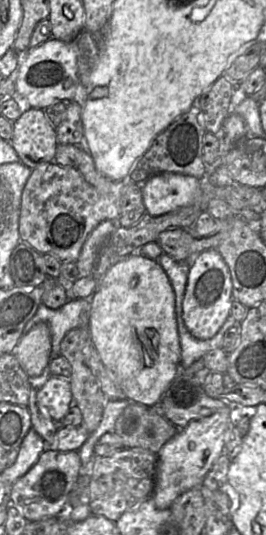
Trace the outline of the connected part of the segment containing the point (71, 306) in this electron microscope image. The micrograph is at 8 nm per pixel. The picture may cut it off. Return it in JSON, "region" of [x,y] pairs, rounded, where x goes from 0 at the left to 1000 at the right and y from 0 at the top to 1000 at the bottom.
{"region":[[[335,559],[256,561],[222,578],[180,576],[162,564],[98,604],[90,622],[150,602],[180,606],[195,634],[195,667],[226,660],[226,641],[248,622],[312,609],[316,589],[335,589]]]}

